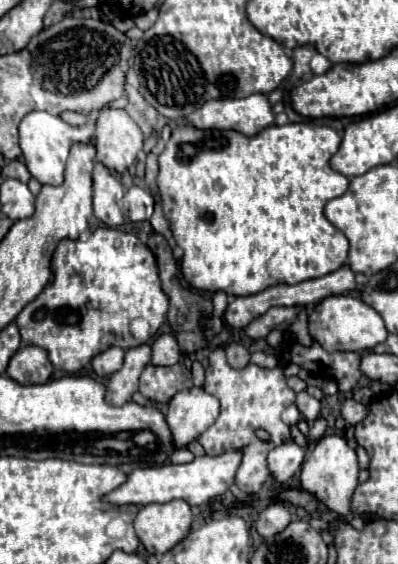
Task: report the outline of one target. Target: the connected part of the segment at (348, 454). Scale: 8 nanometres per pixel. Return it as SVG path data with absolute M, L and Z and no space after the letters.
M330 434L322 436L314 450L308 454L308 458L302 464L302 474L300 474L300 484L304 490L314 494L328 510L336 512L338 516L346 516L350 512L350 500L352 494L358 486L358 458L356 452L346 444L342 436Z

